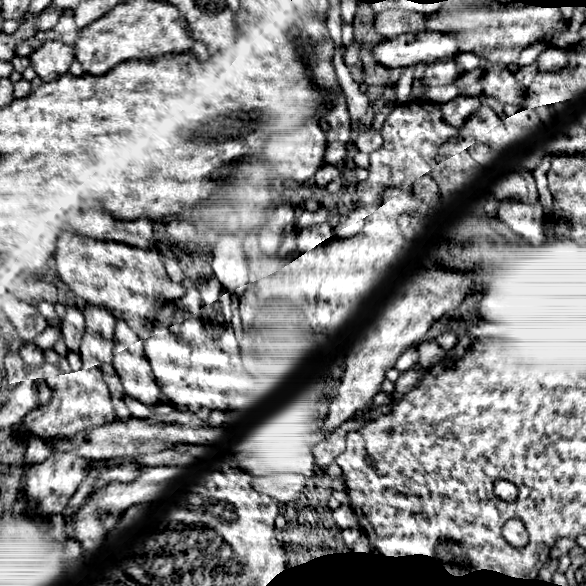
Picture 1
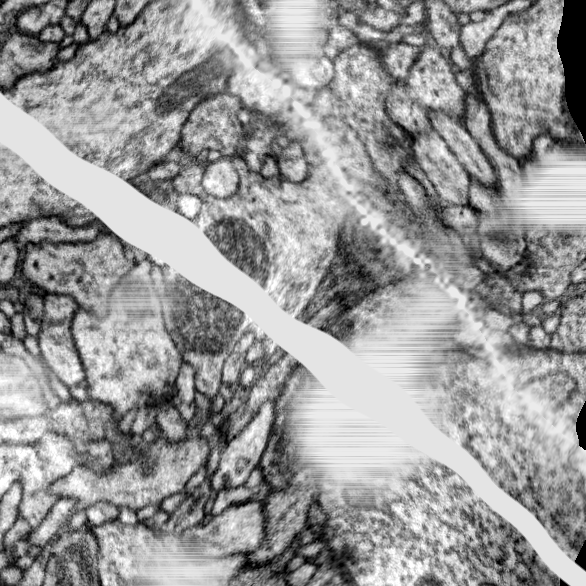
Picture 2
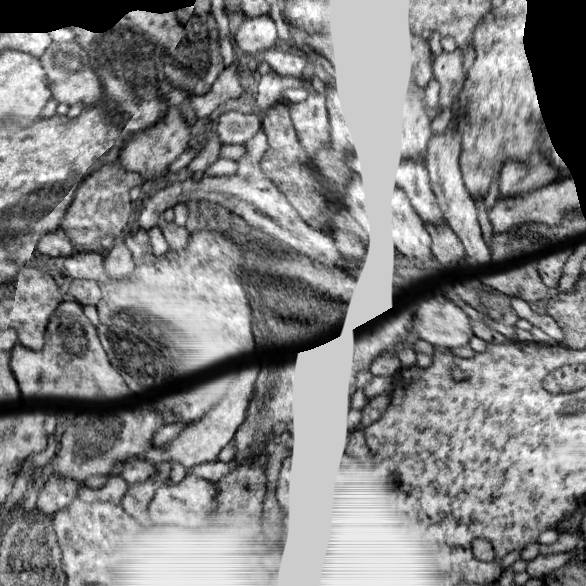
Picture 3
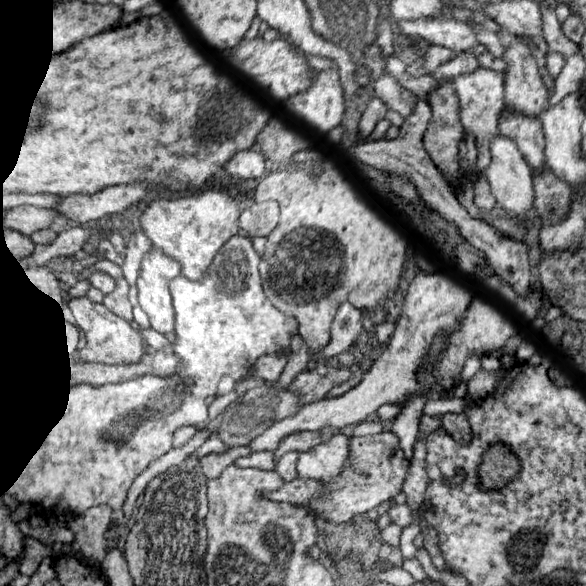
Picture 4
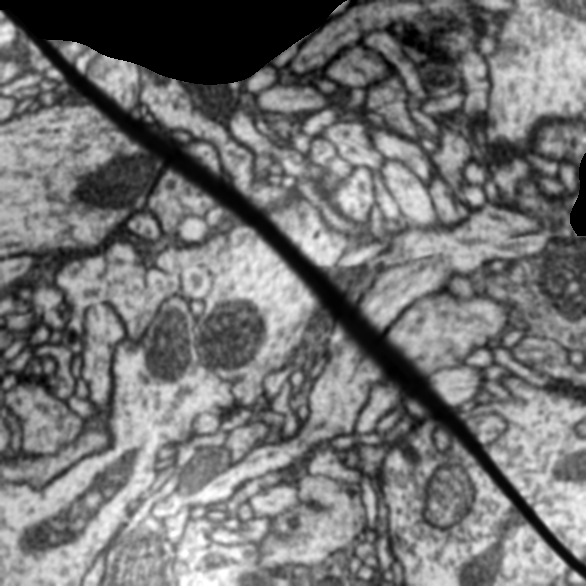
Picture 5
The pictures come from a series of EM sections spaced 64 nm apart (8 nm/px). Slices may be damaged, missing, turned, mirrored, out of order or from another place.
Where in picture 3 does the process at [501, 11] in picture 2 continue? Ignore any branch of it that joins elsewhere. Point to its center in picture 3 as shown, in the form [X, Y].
[450, 69]

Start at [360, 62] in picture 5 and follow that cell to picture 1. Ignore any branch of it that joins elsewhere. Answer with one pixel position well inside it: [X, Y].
[499, 84]

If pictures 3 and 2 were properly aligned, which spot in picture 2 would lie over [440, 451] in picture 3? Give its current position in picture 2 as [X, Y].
[445, 481]

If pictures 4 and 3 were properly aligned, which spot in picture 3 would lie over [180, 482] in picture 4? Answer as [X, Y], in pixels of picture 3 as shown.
[33, 526]

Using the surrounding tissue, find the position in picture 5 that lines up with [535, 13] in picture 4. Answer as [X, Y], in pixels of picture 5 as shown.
[392, 66]

